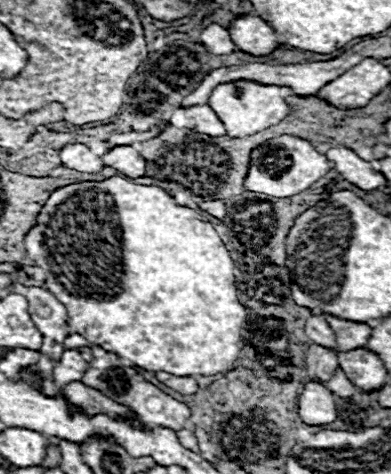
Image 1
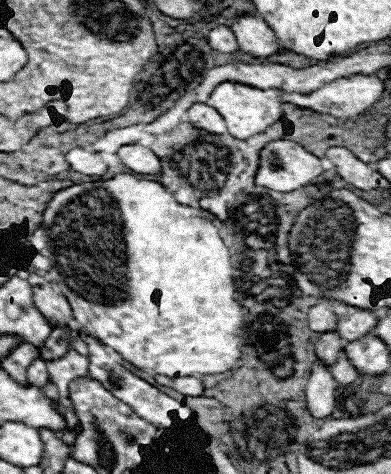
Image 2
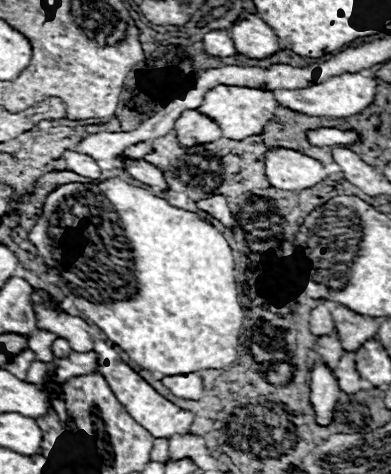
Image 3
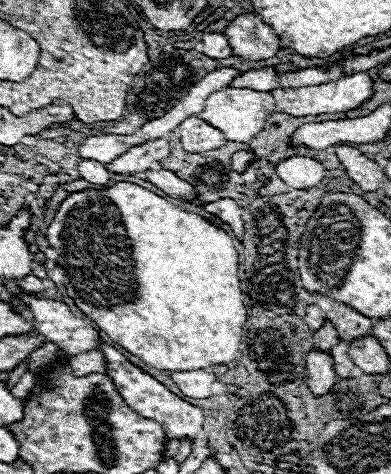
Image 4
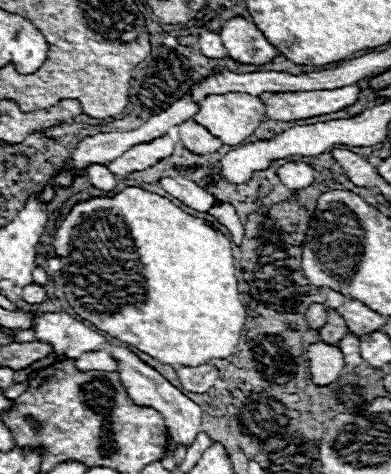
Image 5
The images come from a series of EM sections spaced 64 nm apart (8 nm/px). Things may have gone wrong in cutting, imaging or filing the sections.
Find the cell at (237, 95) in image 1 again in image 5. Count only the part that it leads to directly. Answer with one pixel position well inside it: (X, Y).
(232, 118)

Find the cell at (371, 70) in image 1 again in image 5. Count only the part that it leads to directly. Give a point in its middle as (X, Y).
(291, 106)

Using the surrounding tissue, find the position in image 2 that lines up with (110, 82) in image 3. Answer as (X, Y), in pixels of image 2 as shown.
(121, 78)

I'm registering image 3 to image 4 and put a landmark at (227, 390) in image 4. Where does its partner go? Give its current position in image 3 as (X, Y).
(224, 389)

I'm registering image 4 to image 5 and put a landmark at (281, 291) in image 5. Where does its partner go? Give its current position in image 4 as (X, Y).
(280, 290)

